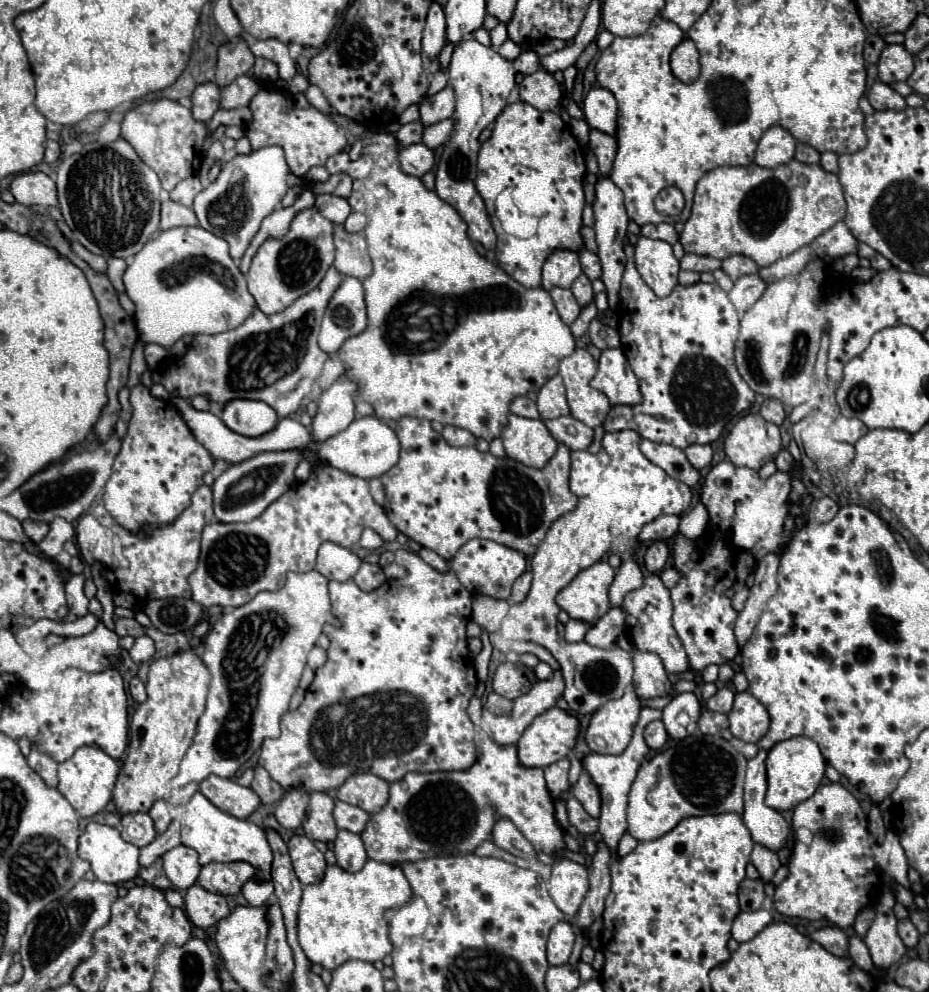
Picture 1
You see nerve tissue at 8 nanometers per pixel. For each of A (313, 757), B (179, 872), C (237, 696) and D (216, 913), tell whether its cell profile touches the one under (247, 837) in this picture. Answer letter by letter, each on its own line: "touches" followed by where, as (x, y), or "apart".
A: apart
B: touches (196, 851)
C: touches (192, 794)
D: apart

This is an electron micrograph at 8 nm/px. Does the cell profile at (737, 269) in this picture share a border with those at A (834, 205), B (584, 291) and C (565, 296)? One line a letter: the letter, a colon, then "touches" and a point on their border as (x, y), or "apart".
A: touches (745, 256)
B: apart
C: apart

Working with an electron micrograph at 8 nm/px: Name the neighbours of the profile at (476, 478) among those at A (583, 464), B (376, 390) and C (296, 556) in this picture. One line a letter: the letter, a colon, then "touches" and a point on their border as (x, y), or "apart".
A: touches (568, 476)
B: touches (411, 416)
C: touches (389, 519)

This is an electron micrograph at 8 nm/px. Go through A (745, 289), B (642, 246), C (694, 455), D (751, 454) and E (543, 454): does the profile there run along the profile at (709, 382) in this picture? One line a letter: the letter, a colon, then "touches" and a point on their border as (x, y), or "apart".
A: touches (732, 303)
B: touches (645, 282)
C: touches (696, 443)
D: touches (743, 414)
E: apart

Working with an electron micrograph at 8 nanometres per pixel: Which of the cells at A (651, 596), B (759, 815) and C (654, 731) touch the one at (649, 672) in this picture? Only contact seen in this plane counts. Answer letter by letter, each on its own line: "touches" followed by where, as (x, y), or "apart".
A: touches (659, 658)
B: apart
C: apart

